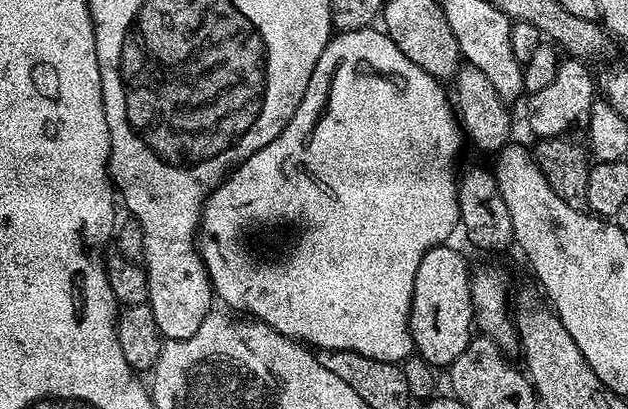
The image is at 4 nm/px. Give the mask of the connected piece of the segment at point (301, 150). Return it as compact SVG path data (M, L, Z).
M378 27L340 31L332 35L321 58L317 58L313 78L309 78L309 86L305 86L305 98L301 98L301 106L297 106L285 130L281 130L281 134L273 138L269 146L257 150L248 160L238 165L203 202L197 247L211 280L212 293L218 299L220 296L229 307L236 308L231 309L236 313L260 320L282 336L288 336L315 350L349 350L369 358L392 362L402 362L412 355L411 299L417 266L421 266L421 258L425 258L431 248L448 243L452 239L451 231L454 228L456 231L459 224L459 186L455 159L465 145L465 133L449 99L448 89L446 92L443 88L446 87L428 72L421 70L421 66L409 62L409 58L405 58L405 54L401 54L401 50L397 50L394 42L387 37L386 31Z

